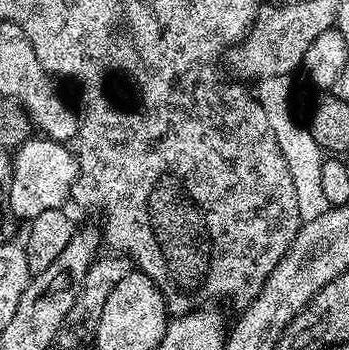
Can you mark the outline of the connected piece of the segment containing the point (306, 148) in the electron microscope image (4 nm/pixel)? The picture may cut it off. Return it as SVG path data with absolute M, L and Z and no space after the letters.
M269 83L258 88L255 96L271 123L271 131L275 131L275 139L279 143L279 151L287 159L287 171L291 171L291 183L295 185L295 199L302 222L319 219L326 209L330 208L327 198L323 196L323 187L319 183L322 170L323 151L319 143L311 135L311 131L304 124L301 125L293 118L293 109L289 106L289 89L285 83Z

